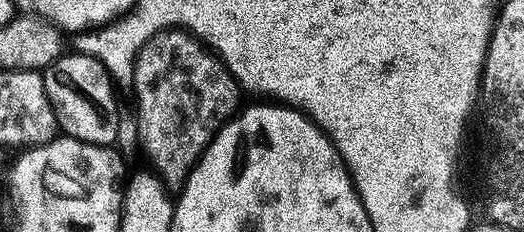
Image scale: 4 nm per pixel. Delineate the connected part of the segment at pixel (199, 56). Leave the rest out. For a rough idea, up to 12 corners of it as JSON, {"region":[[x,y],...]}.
{"region":[[164,30],[135,57],[139,136],[182,189],[241,89],[218,55]]}

